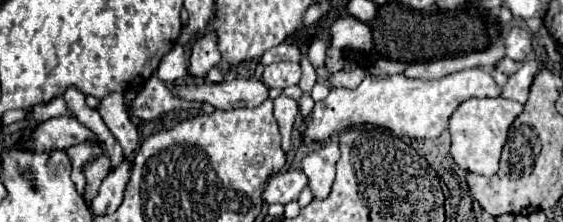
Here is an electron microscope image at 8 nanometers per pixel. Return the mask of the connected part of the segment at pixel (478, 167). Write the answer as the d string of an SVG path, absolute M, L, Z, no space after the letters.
M503 97L495 99L467 99L449 119L451 133L451 157L455 163L475 175L495 175L499 171L499 159L507 141L507 131L515 117L523 111L523 105Z

